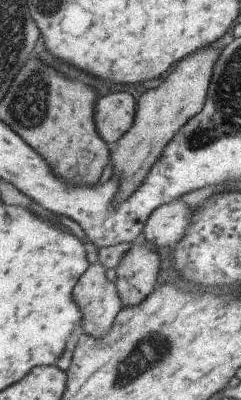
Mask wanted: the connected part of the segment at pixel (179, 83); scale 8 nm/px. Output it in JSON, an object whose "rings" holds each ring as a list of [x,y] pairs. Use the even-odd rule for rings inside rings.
{"rings":[[[216,48],[202,49],[198,53],[194,53],[180,62],[177,68],[167,74],[159,87],[148,90],[144,93],[139,101],[139,109],[137,112],[135,125],[127,132],[118,142],[113,150],[111,162],[114,164],[114,174],[119,175],[121,179],[121,193],[119,194],[119,202],[126,202],[136,191],[147,181],[148,175],[155,168],[156,163],[167,152],[167,146],[175,140],[176,134],[180,129],[188,124],[197,114],[200,114],[207,105],[209,94],[211,92],[211,84],[214,76],[215,66],[219,63],[220,55],[223,49]]]}

